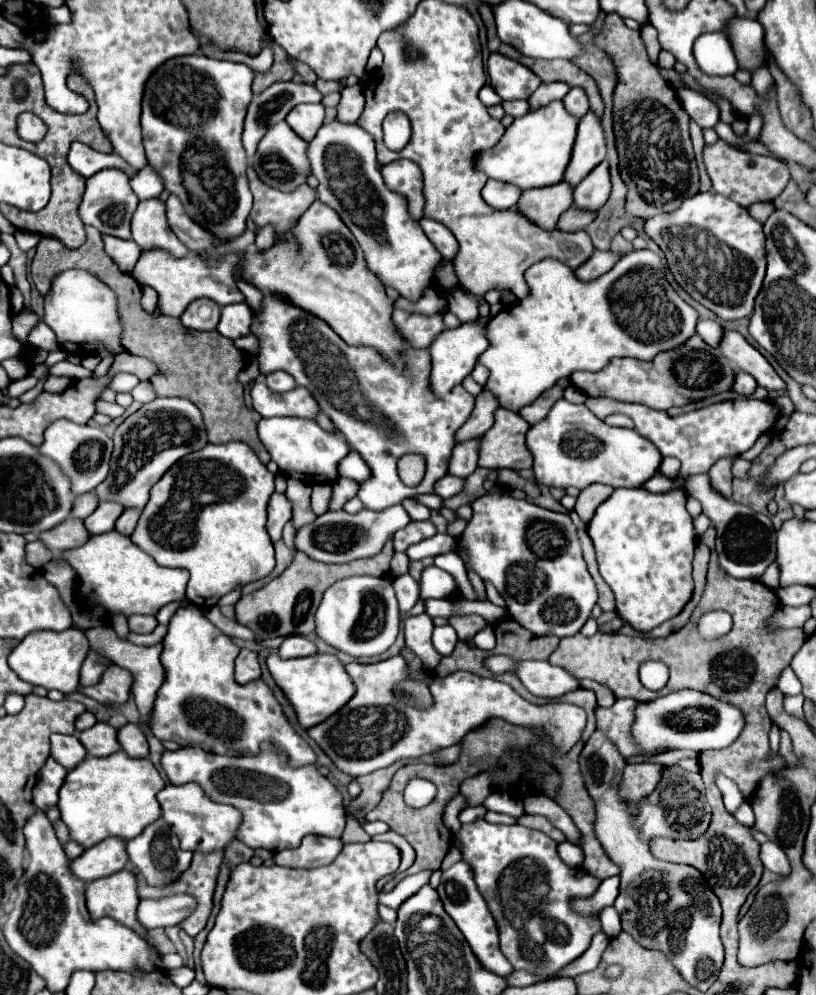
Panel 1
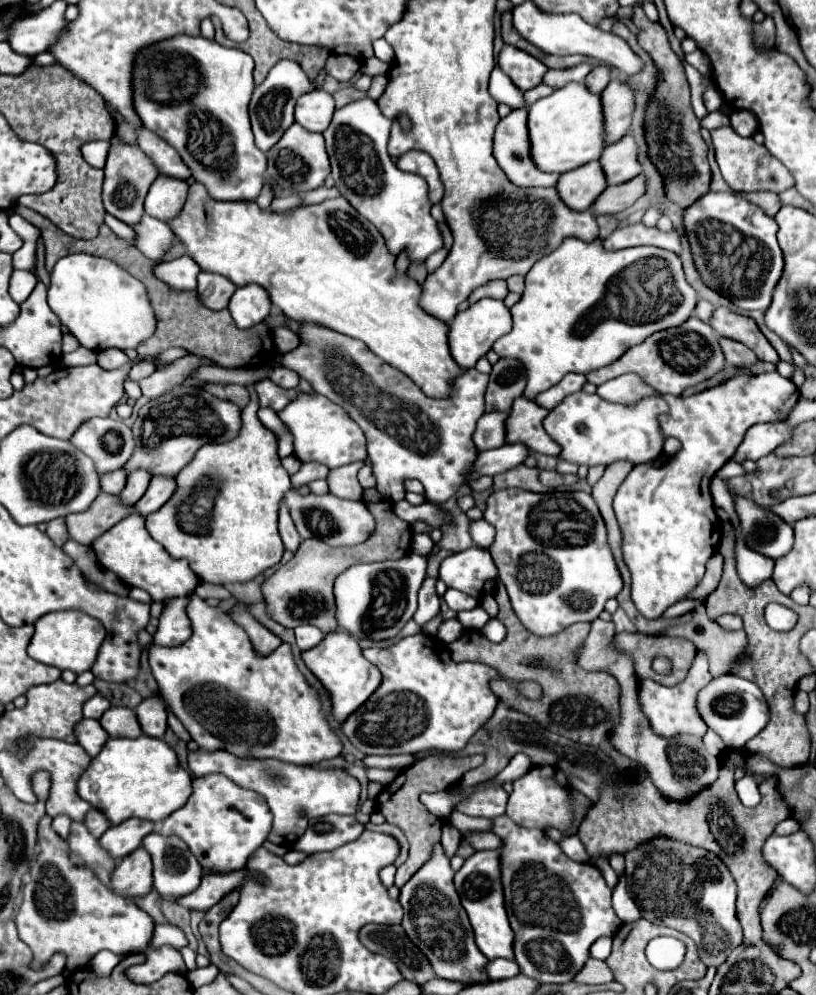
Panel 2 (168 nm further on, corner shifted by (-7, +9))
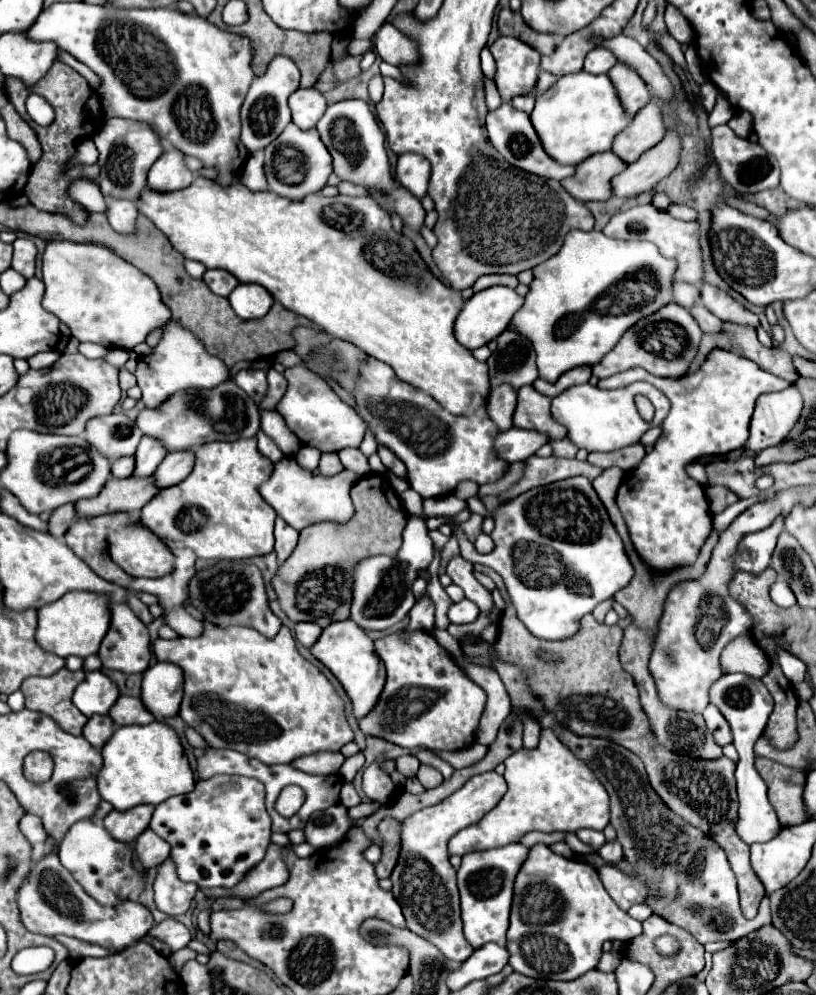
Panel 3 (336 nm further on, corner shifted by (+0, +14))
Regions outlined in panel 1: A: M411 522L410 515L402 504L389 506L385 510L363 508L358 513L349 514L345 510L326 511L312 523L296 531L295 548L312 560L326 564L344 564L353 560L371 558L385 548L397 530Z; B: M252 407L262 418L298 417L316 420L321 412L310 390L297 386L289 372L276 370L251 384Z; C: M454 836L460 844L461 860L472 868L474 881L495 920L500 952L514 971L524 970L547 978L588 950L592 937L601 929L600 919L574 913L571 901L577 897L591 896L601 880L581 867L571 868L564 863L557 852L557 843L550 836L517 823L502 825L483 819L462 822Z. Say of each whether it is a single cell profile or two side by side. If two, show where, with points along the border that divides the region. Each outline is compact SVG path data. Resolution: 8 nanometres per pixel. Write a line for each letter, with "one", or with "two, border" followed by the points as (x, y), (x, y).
A: one
B: two, border (264, 376), (265, 383), (274, 391), (287, 391), (296, 385)
C: one

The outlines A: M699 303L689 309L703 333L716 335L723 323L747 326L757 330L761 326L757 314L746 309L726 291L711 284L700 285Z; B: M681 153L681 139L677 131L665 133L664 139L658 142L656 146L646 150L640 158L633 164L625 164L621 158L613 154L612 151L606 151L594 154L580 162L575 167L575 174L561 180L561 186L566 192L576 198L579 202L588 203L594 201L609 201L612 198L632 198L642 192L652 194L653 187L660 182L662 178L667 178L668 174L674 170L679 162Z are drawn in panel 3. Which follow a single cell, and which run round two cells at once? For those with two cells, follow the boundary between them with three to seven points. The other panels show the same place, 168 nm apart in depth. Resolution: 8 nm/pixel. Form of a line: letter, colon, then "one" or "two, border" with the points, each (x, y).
A: two, border (699, 303), (713, 313), (722, 323)
B: two, border (627, 165), (609, 182), (613, 197)

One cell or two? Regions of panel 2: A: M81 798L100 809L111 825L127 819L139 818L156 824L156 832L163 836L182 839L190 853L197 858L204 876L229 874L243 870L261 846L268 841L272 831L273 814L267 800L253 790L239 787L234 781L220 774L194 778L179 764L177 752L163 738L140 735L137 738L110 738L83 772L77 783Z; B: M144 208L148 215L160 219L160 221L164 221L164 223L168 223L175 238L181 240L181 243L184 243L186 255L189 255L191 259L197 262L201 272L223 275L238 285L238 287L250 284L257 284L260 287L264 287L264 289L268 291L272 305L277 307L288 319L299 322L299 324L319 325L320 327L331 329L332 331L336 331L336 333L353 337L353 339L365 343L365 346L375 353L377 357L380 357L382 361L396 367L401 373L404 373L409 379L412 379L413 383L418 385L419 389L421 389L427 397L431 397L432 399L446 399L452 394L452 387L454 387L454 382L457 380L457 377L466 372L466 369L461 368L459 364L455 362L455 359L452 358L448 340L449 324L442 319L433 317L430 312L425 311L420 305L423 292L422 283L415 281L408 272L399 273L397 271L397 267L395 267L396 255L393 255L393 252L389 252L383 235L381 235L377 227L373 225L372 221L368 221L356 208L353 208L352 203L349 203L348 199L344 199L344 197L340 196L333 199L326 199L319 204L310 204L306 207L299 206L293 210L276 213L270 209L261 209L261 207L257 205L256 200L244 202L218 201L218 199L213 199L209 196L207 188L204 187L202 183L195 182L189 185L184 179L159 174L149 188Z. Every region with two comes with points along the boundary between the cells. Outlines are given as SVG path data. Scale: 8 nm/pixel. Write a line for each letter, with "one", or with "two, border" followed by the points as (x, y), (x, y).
A: two, border (193, 777), (191, 781), (191, 794), (184, 803), (156, 824)
B: two, border (190, 185), (183, 205), (178, 213), (167, 222)

